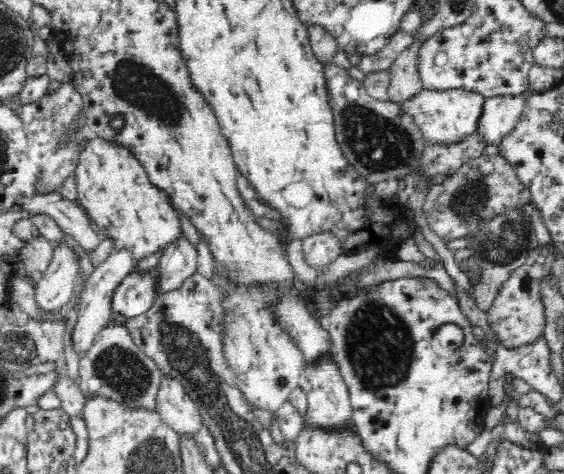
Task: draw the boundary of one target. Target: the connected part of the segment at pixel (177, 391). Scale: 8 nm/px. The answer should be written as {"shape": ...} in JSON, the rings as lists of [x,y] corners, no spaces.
{"shape":[[[167,374],[162,376],[156,397],[156,412],[174,431],[195,436],[197,429],[203,423],[195,402],[189,397],[179,380]]]}

